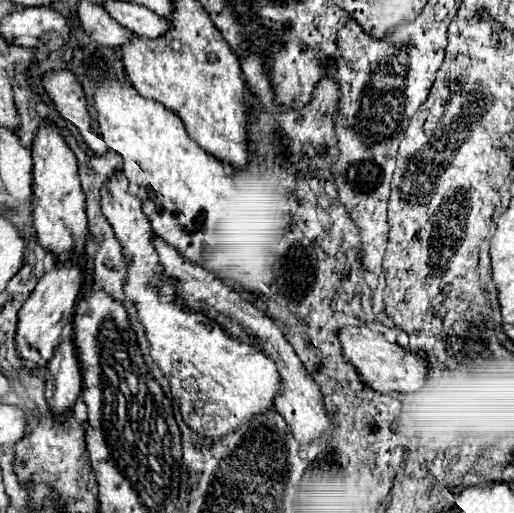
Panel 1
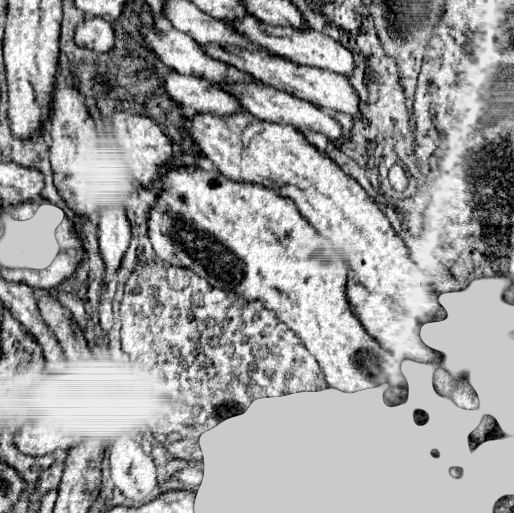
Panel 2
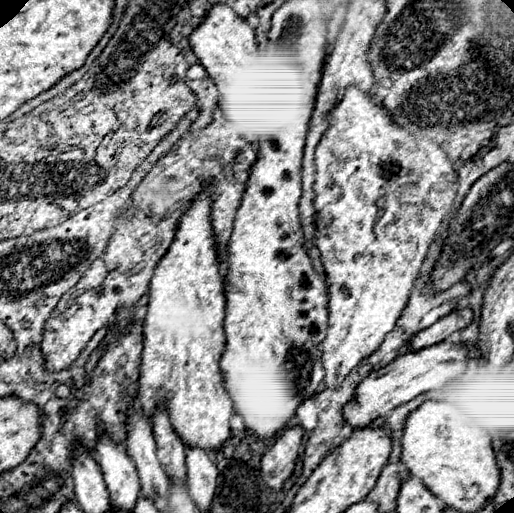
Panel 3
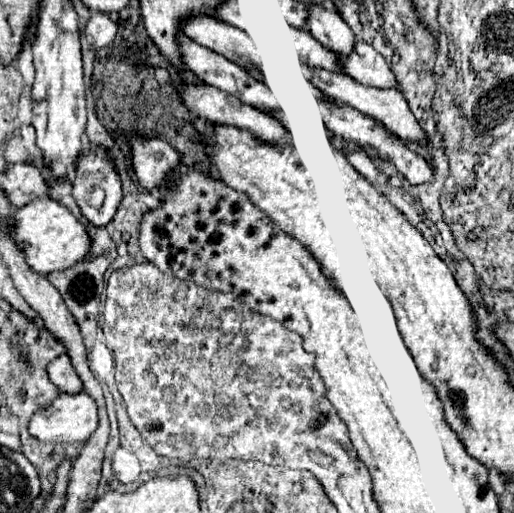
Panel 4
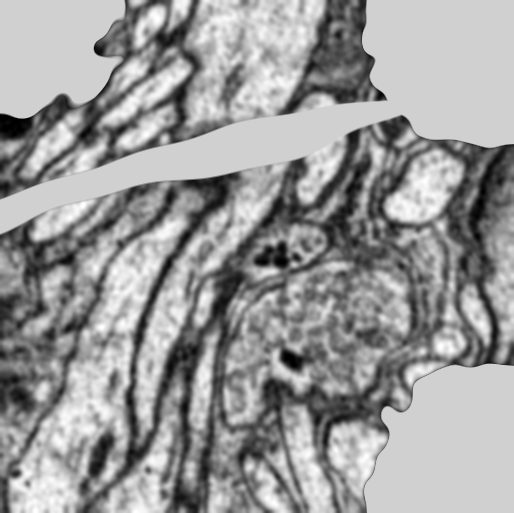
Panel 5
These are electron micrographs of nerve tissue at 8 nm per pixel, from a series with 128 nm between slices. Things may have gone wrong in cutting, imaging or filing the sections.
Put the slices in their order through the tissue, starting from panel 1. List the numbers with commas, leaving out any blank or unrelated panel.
1, 3, 2, 4, 5

